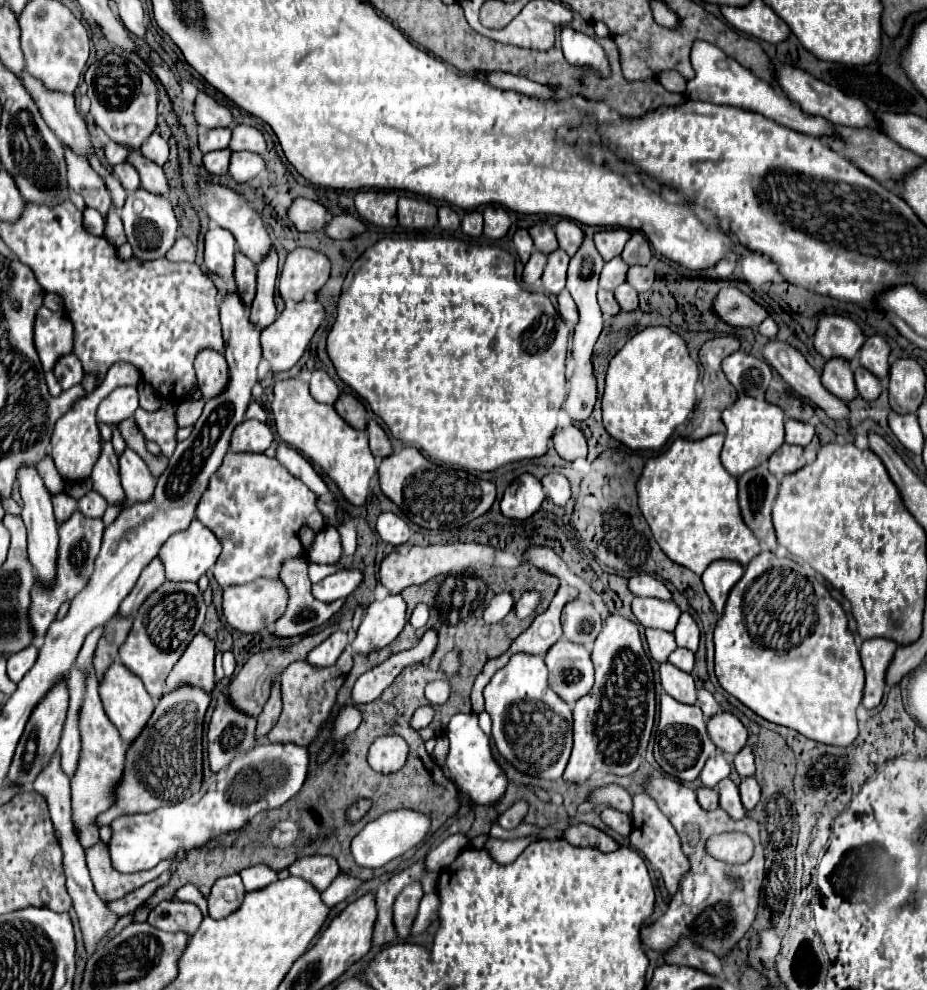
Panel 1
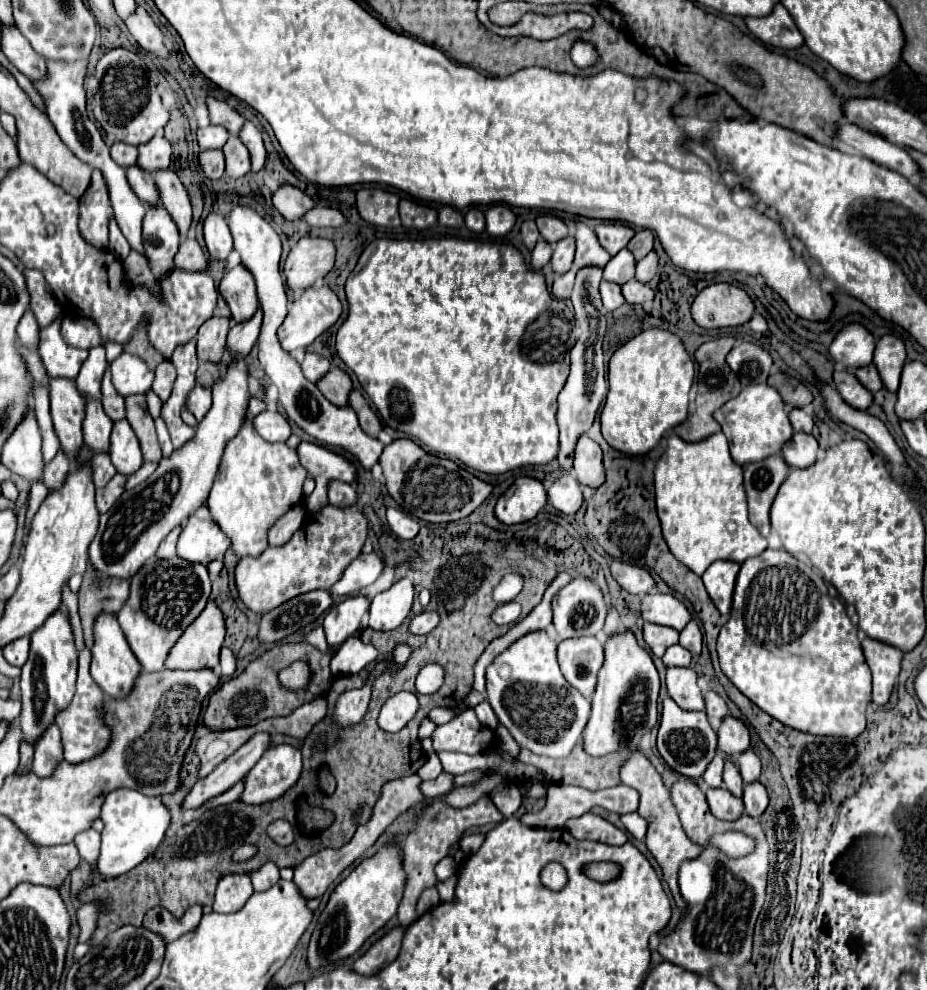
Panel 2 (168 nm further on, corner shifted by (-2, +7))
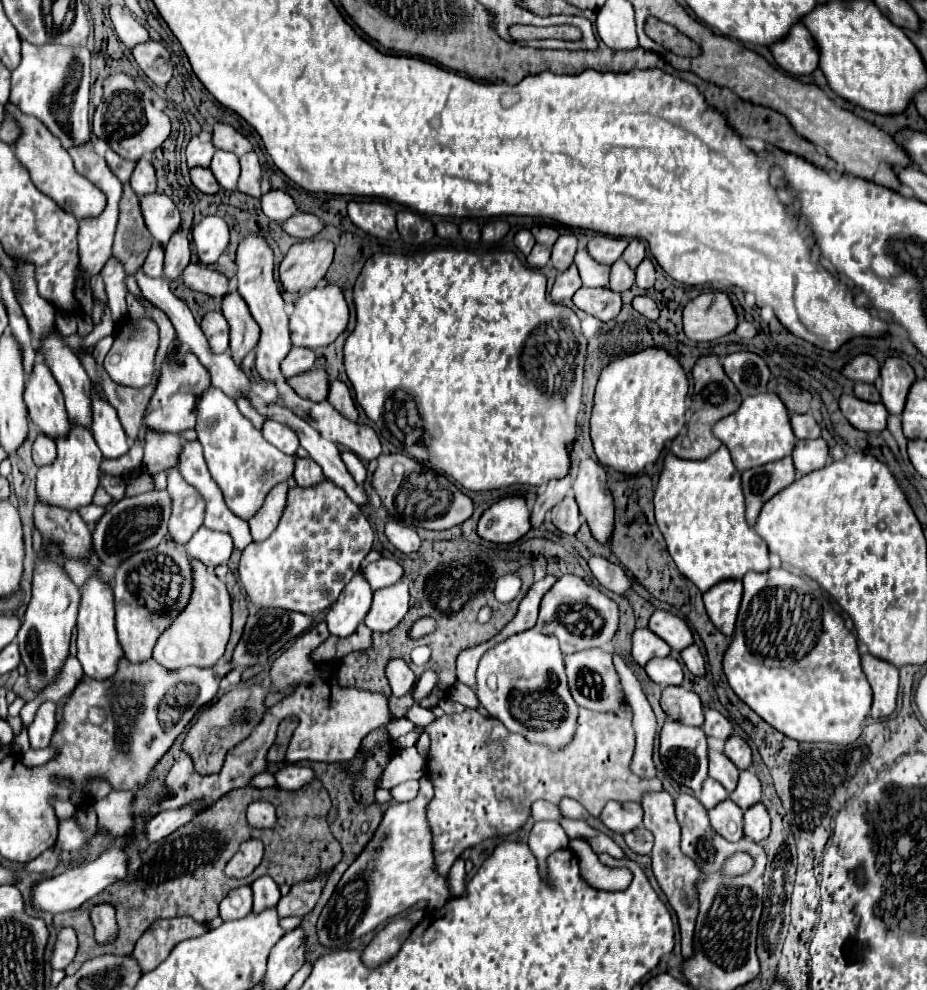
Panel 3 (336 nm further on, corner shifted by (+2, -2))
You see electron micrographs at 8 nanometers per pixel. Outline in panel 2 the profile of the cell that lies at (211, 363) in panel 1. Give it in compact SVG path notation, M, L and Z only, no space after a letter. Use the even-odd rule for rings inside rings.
M227 316L209 318L197 334L197 356L199 362L219 362L225 352L225 338L231 328Z

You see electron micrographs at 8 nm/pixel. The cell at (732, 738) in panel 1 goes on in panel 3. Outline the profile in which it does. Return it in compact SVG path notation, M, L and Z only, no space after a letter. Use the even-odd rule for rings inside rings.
M731 735L725 741L725 749L723 753L739 767L739 769L747 769L751 765L751 747L747 745L747 741L739 735Z

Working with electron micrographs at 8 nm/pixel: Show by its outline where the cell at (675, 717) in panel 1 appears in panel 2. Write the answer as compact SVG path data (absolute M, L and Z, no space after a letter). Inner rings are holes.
M673 698L663 700L663 712L661 712L661 726L659 726L659 736L657 736L657 748L659 754L665 758L665 762L677 770L679 774L697 780L703 776L705 768L715 756L715 746L717 746L717 732L709 726L705 712L687 712L681 710Z

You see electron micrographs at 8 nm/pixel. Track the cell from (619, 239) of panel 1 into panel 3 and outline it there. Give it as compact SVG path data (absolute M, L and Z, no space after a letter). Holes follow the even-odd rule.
M595 233L591 239L589 239L589 255L603 263L603 265L611 265L615 263L623 251L627 249L627 243L629 239L621 239L621 237L609 237L609 235L603 235L603 233Z

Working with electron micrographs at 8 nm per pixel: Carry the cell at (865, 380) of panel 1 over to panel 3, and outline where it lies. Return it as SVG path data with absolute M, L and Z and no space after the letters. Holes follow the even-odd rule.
M855 383L855 397L863 399L863 401L871 401L871 403L881 401L879 389L875 385L871 385L871 383Z

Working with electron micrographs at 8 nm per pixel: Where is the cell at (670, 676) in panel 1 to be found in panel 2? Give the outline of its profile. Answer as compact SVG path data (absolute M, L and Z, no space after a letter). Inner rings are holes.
M667 668L667 692L685 710L705 710L697 674L691 668Z

